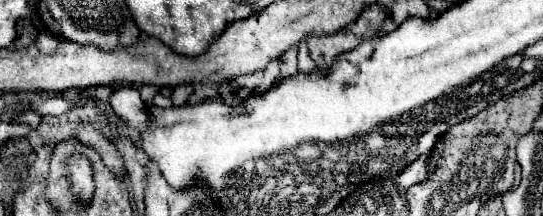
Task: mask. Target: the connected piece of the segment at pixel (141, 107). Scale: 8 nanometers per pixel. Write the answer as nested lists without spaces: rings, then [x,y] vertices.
[[[121,86],[113,92],[109,100],[113,112],[117,118],[121,118],[125,124],[137,128],[139,132],[145,130],[149,114],[145,108],[145,102],[141,100],[141,94],[135,86]]]

